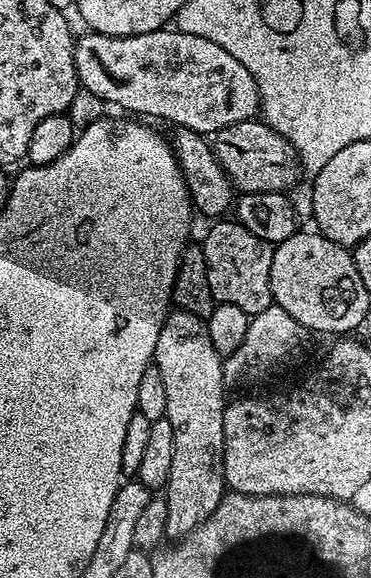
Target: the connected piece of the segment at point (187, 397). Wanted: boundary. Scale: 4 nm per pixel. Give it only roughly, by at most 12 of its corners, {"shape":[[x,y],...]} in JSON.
{"shape":[[170,310],[153,363],[175,454],[166,536],[221,504],[225,364],[196,310]]}

